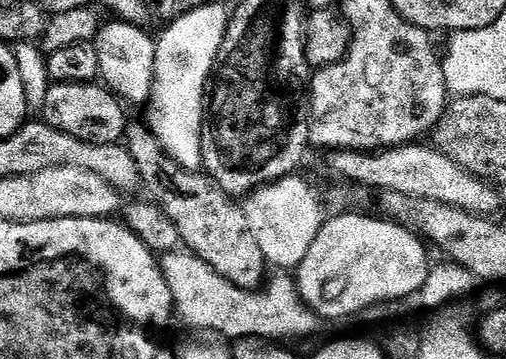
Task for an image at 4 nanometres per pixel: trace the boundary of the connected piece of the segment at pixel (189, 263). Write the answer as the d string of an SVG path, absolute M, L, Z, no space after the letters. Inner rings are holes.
M170 252L166 260L162 265L164 280L170 286L175 312L194 329L218 332L230 341L263 339L284 343L286 339L308 337L322 326L320 317L301 298L295 278L289 272L275 272L264 287L250 291L226 281L192 252Z

